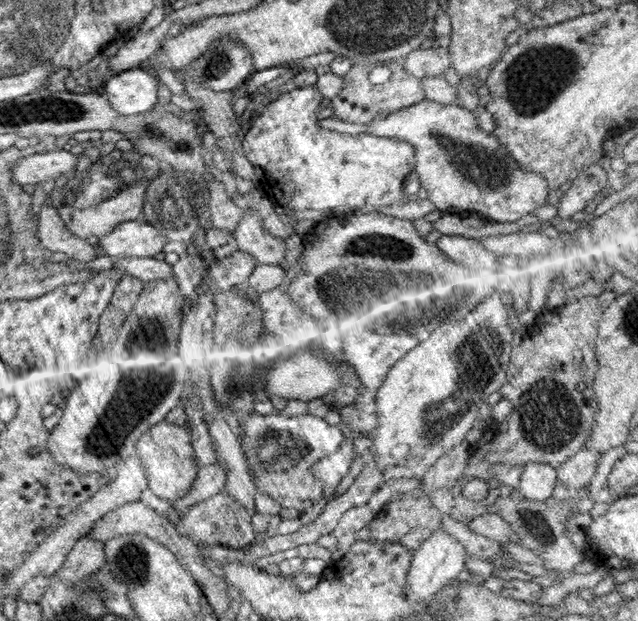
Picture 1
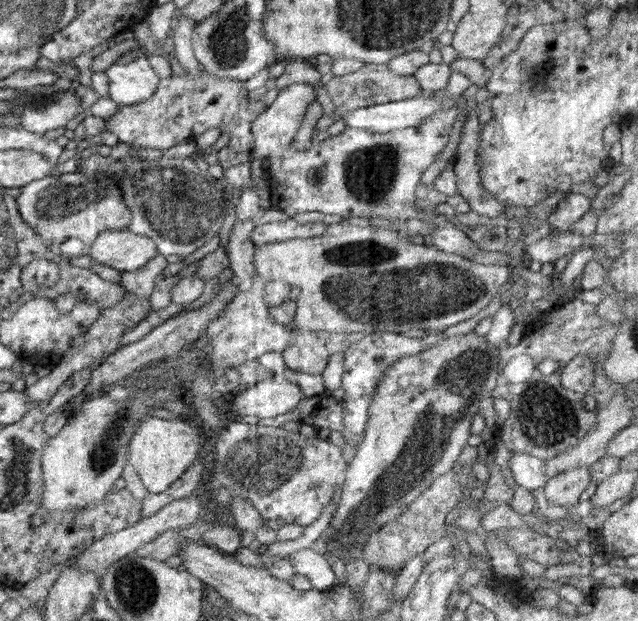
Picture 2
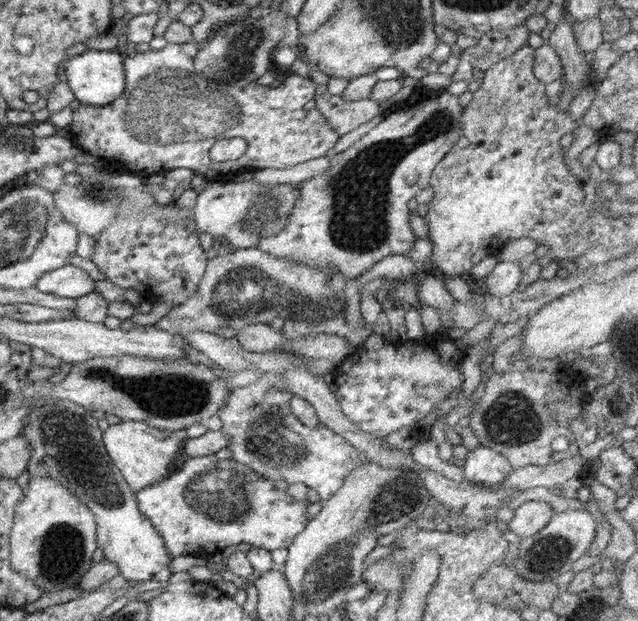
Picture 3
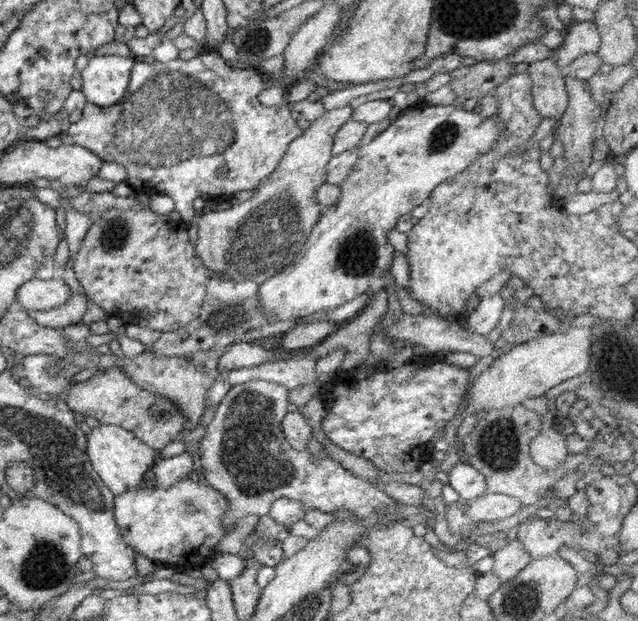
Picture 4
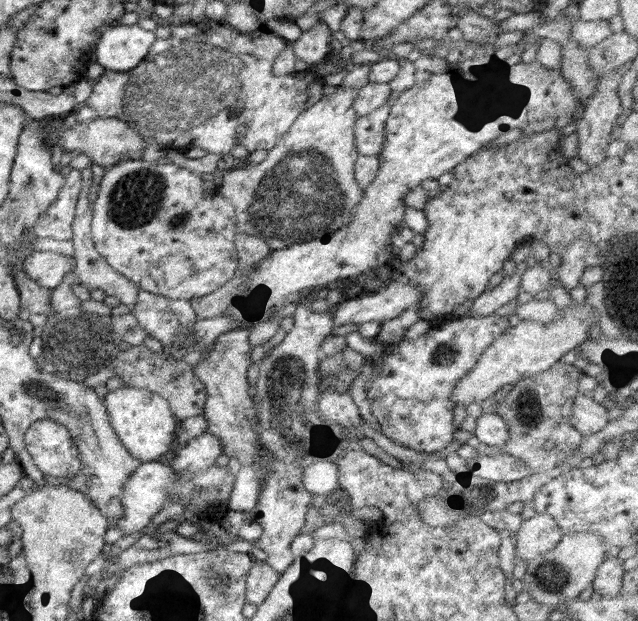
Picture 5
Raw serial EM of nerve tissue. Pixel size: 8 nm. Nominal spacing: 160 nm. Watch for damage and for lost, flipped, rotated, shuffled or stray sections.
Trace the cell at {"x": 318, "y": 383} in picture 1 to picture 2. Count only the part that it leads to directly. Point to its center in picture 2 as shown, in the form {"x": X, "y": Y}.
{"x": 277, "y": 396}

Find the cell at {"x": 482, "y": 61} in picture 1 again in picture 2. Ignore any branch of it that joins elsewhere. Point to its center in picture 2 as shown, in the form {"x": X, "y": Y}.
{"x": 476, "y": 34}

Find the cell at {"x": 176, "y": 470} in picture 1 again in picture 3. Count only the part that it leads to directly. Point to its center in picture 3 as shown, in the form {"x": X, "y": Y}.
{"x": 143, "y": 453}

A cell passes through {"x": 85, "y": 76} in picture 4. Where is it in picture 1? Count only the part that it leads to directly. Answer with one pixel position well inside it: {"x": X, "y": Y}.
{"x": 134, "y": 91}

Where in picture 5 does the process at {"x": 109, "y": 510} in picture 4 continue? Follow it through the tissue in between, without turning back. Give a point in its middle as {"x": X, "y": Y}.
{"x": 10, "y": 378}

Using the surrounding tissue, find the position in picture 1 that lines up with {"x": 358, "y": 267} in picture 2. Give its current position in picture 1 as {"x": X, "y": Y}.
{"x": 351, "y": 266}

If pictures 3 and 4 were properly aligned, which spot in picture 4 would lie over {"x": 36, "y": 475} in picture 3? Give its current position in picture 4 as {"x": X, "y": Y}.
{"x": 23, "y": 483}

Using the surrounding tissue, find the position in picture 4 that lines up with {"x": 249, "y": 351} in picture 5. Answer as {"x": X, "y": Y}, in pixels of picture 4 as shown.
{"x": 214, "y": 387}

